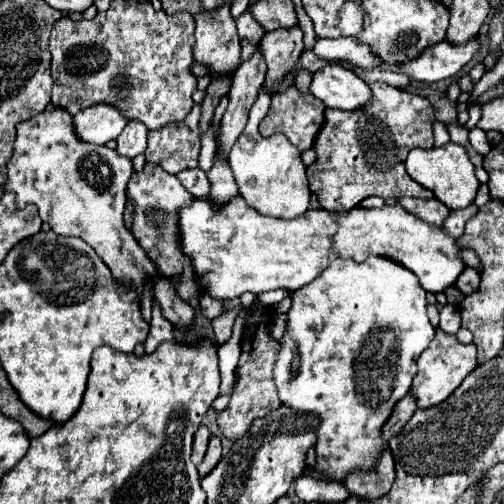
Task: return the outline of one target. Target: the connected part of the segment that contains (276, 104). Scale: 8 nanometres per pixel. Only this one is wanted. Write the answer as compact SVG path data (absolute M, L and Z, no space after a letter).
M290 86L278 94L272 96L272 104L270 110L266 114L266 118L260 122L260 134L262 136L272 136L272 134L284 134L300 152L312 148L322 124L324 124L324 110L326 106L322 104L322 100L318 100L316 96L310 94L302 94L298 92L296 86Z

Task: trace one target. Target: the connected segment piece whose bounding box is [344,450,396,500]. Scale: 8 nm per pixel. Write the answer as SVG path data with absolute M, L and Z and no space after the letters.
M390 450L382 454L382 460L378 462L378 468L374 472L356 472L354 476L346 478L346 488L352 496L364 498L364 500L376 500L388 494L388 490L394 484L394 460Z

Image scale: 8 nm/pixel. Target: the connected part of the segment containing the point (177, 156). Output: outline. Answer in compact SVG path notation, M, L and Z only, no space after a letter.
M196 104L186 120L148 132L148 148L144 152L146 160L160 164L170 174L178 174L186 168L196 168L200 154L198 118L200 106Z

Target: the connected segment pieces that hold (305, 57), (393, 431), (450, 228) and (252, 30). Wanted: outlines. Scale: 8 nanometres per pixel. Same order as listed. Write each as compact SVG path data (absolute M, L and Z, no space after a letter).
M306 50L302 54L302 58L300 58L300 66L306 68L306 70L310 70L310 72L316 72L318 68L324 68L326 64L328 64L328 60L326 62L320 60L320 56L316 56L312 50Z
M408 392L394 408L390 420L386 422L386 428L384 428L384 440L390 440L392 436L396 436L404 424L412 418L412 414L418 410L418 404L416 404L416 398L412 392Z
M468 206L468 208L464 208L464 210L452 210L450 214L448 214L448 218L446 218L446 222L444 222L444 230L450 234L450 236L454 236L454 238L460 238L462 236L462 232L464 232L464 224L472 218L472 216L476 216L478 214L478 206Z
M246 10L246 12L238 18L236 26L238 26L240 42L242 42L242 62L246 62L246 60L256 52L262 36L264 36L264 32L262 32L262 26L254 20L254 16L252 16L250 10Z

